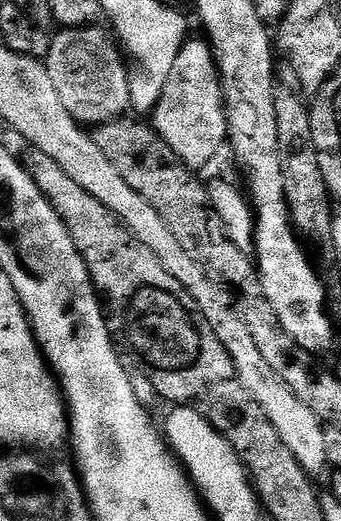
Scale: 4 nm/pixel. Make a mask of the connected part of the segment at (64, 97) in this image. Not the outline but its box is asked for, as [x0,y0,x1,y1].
[45,26,131,126]

